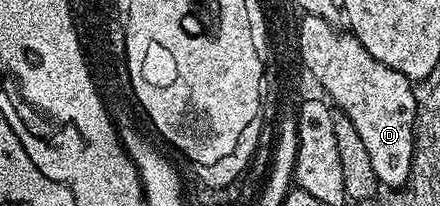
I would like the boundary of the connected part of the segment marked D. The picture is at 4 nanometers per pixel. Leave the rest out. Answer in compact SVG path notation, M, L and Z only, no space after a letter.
M319 16L318 22L313 26L302 26L302 51L307 51L306 61L313 69L312 75L323 89L326 87L325 95L346 112L352 125L356 126L356 131L368 150L369 161L372 162L379 185L390 190L403 187L404 182L410 179L410 167L414 161L414 117L418 110L415 85L403 72L397 72L395 68L389 68L387 64L374 58L355 38L353 32L341 32L337 23L327 22L323 16Z

